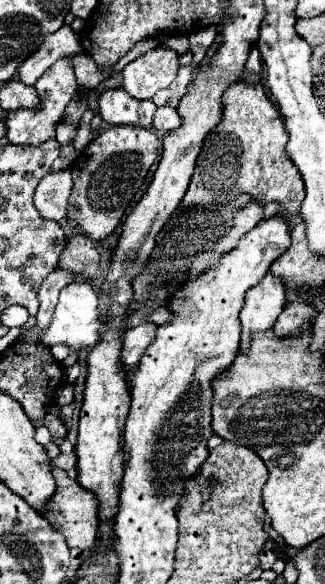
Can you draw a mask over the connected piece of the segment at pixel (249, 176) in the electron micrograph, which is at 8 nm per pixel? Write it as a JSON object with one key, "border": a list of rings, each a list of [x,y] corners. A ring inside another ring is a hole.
{"border":[[[237,81],[237,85],[231,85],[223,93],[223,117],[203,141],[195,173],[181,205],[225,205],[239,193],[249,193],[261,205],[279,201],[285,213],[297,213],[303,203],[305,189],[299,171],[285,155],[285,145],[287,129],[283,129],[283,117],[265,95],[263,85]]]}

